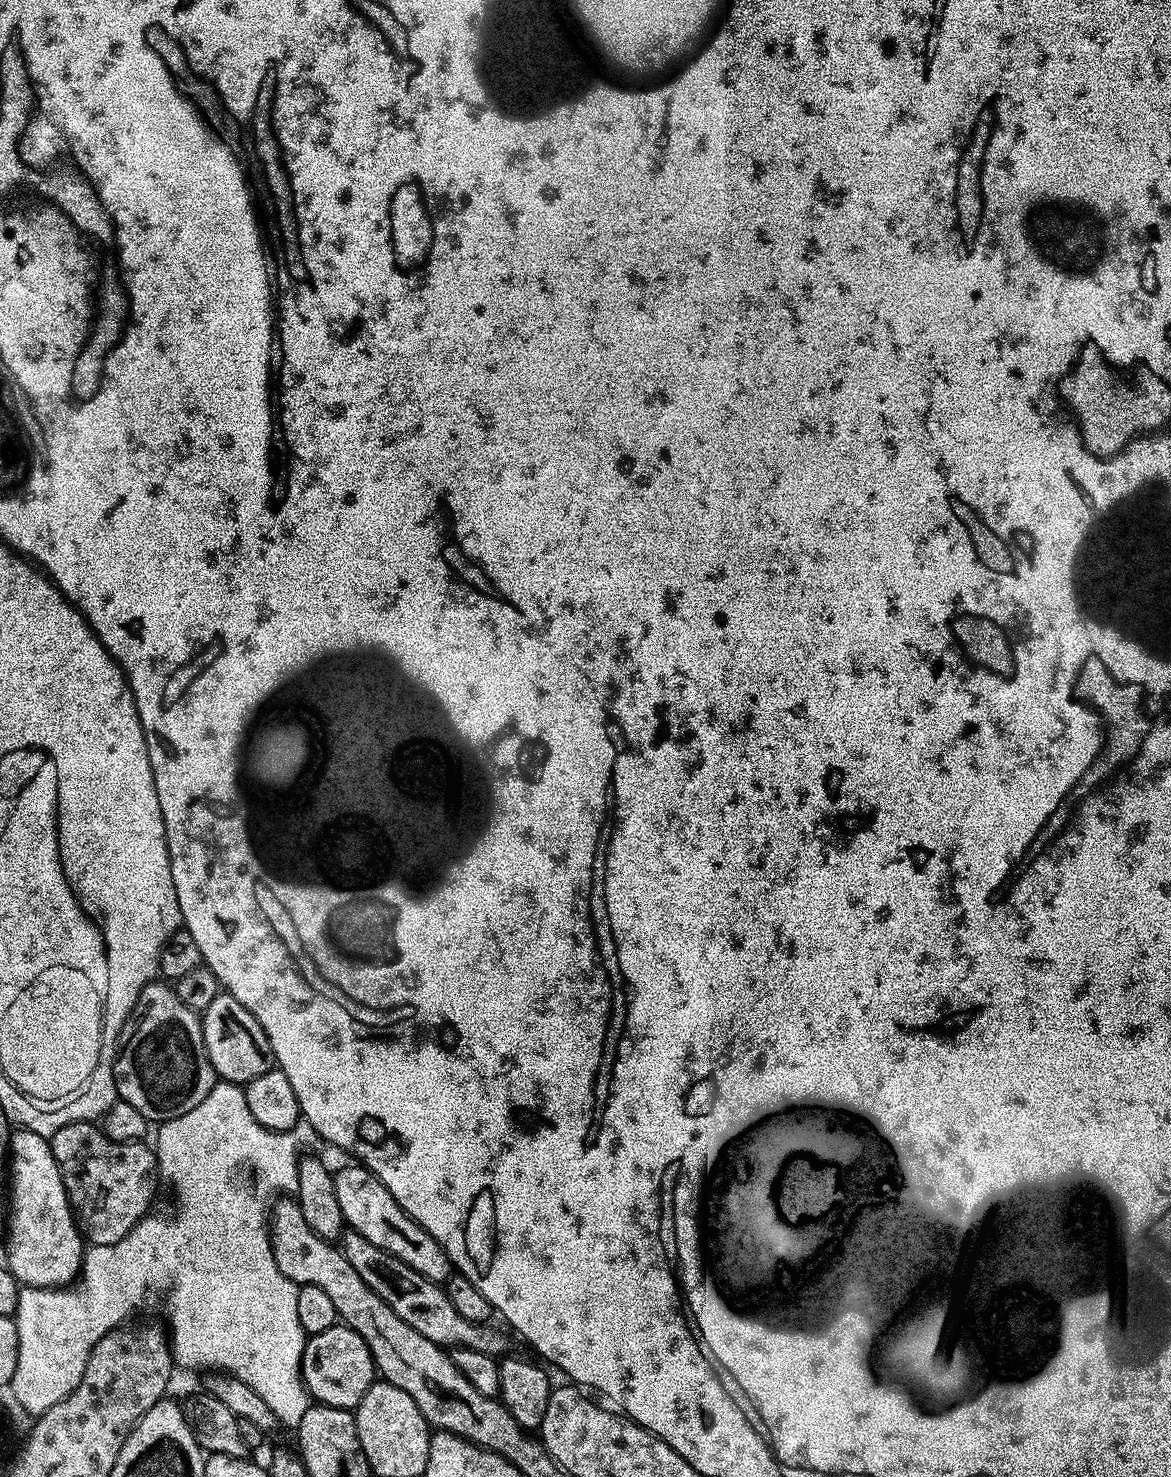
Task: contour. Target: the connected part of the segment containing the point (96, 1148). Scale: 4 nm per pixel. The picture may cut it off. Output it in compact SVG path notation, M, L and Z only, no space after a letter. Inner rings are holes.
M83 1120L62 1126L50 1138L62 1174L68 1204L81 1237L89 1245L117 1244L139 1220L149 1215L156 1196L156 1154L147 1143L114 1142L95 1123Z

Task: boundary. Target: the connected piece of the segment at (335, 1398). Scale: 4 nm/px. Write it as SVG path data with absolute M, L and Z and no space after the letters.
M338 1322L330 1326L330 1330L322 1330L322 1334L305 1339L300 1376L304 1379L309 1397L315 1403L355 1410L362 1402L366 1390L370 1390L377 1379L378 1373L364 1339L347 1324Z

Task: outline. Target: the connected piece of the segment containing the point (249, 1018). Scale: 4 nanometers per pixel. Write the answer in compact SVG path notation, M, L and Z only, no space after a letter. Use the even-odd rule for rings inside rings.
M227 994L216 996L214 1002L204 1008L200 1025L206 1042L206 1054L221 1081L247 1086L276 1064L276 1055L270 1046L270 1038L266 1038L266 1030L262 1030L258 1018L254 1018L254 1014L250 1014L238 998Z

